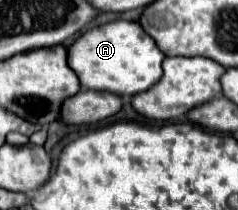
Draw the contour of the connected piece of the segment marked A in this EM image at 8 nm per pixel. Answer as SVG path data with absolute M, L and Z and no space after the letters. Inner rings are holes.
M115 20L115 22L103 24L99 28L93 28L93 30L85 32L81 38L77 38L75 44L69 48L69 66L79 76L83 88L107 90L107 92L113 92L119 96L135 96L135 94L145 92L151 86L155 86L163 76L163 68L161 68L163 60L165 60L165 54L159 50L155 40L143 32L141 24L127 22L127 20Z

